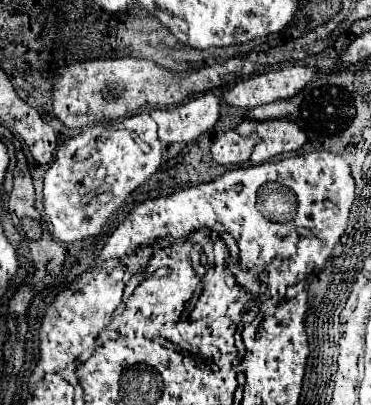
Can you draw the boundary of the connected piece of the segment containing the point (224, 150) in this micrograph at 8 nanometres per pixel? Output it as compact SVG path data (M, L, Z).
M228 130L216 136L212 144L212 156L218 164L224 164L224 166L242 164L250 158L250 146L254 146L252 136L242 138L234 130Z

